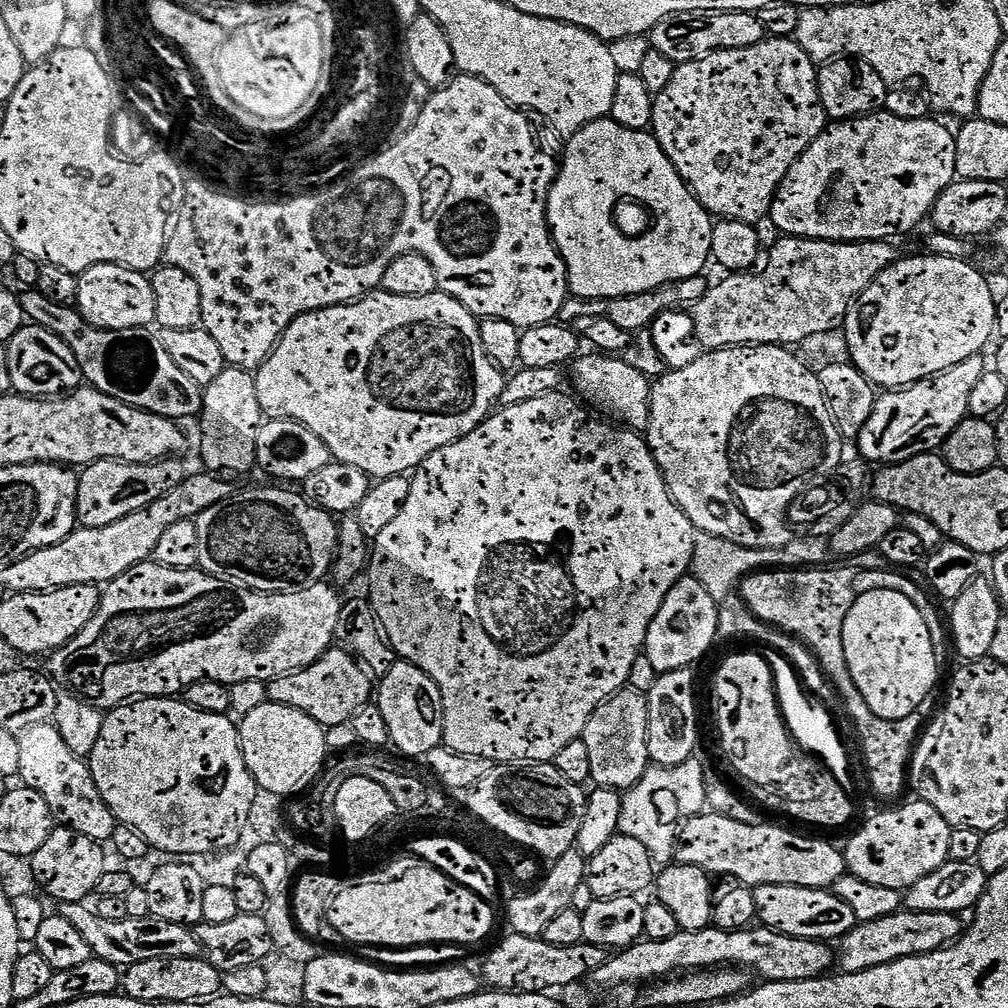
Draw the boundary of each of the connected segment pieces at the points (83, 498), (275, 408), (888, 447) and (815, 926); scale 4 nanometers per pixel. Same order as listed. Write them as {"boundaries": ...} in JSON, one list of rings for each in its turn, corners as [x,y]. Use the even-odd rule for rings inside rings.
{"boundaries":[[[[179,459],[153,460],[151,464],[126,464],[123,460],[96,460],[78,476],[76,518],[81,528],[110,526],[135,512],[143,512],[158,498],[170,494],[186,475]]],[[[376,290],[350,304],[335,304],[332,308],[303,312],[301,316],[294,318],[294,322],[290,322],[290,326],[276,343],[274,351],[255,369],[254,375],[258,390],[258,406],[267,419],[302,422],[307,428],[314,430],[314,434],[318,434],[322,442],[326,442],[333,461],[358,466],[358,470],[366,470],[366,474],[373,478],[411,473],[420,467],[422,461],[430,458],[434,450],[442,450],[442,446],[450,446],[466,434],[470,434],[483,420],[488,419],[500,404],[500,395],[506,379],[505,373],[501,372],[494,362],[490,362],[486,350],[482,350],[477,317],[473,316],[466,306],[462,306],[462,302],[439,290],[418,298],[404,298],[398,294]]],[[[983,355],[971,356],[937,376],[877,395],[874,410],[870,418],[866,418],[866,426],[862,426],[858,437],[861,456],[873,465],[887,466],[935,453],[969,415],[970,393],[986,371],[984,359]]],[[[757,884],[754,891],[759,923],[787,936],[836,942],[858,923],[854,910],[850,910],[850,906],[846,906],[846,902],[842,902],[842,898],[838,898],[832,890],[785,884]]]]}

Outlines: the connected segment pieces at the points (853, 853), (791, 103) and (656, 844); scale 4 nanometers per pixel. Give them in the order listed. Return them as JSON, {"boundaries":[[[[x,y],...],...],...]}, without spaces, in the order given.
{"boundaries":[[[[919,798],[913,801],[870,817],[853,834],[848,848],[843,849],[844,862],[851,875],[870,882],[870,886],[890,886],[890,890],[903,893],[912,888],[918,878],[926,878],[926,874],[948,863],[952,825],[926,801]]],[[[766,38],[762,43],[749,48],[711,52],[710,55],[702,57],[701,60],[691,60],[681,64],[674,70],[674,78],[670,78],[670,86],[666,86],[666,90],[655,93],[652,102],[654,114],[652,115],[650,131],[670,158],[672,165],[678,170],[680,177],[688,183],[688,187],[692,189],[692,193],[695,194],[700,205],[713,217],[725,220],[741,220],[756,226],[759,225],[758,222],[763,216],[765,219],[771,213],[772,199],[776,196],[782,178],[786,178],[790,166],[794,166],[796,159],[807,150],[810,142],[814,142],[814,138],[823,134],[826,127],[824,107],[818,94],[817,71],[817,61],[811,60],[806,54],[806,50],[802,50],[802,46],[797,44],[795,39]]],[[[693,758],[673,768],[649,767],[644,777],[623,793],[619,835],[642,842],[653,865],[667,866],[676,860],[676,846],[681,828],[687,820],[692,820],[705,811],[708,803],[704,781],[706,768],[698,761],[699,759]]]]}

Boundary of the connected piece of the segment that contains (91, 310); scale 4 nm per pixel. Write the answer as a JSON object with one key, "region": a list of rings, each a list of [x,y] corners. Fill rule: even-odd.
{"region":[[[95,264],[93,268],[79,273],[78,298],[75,307],[84,315],[84,320],[95,328],[106,330],[134,330],[156,324],[156,303],[154,302],[154,286],[145,273],[135,272],[132,268],[124,268],[120,264]]]}

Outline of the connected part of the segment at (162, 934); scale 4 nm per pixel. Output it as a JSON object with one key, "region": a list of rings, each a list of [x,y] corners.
{"region":[[[84,902],[60,904],[58,912],[77,927],[82,938],[86,938],[95,959],[105,960],[117,966],[150,962],[150,958],[194,958],[202,952],[195,931],[186,924],[162,922],[151,918],[110,922]]]}

